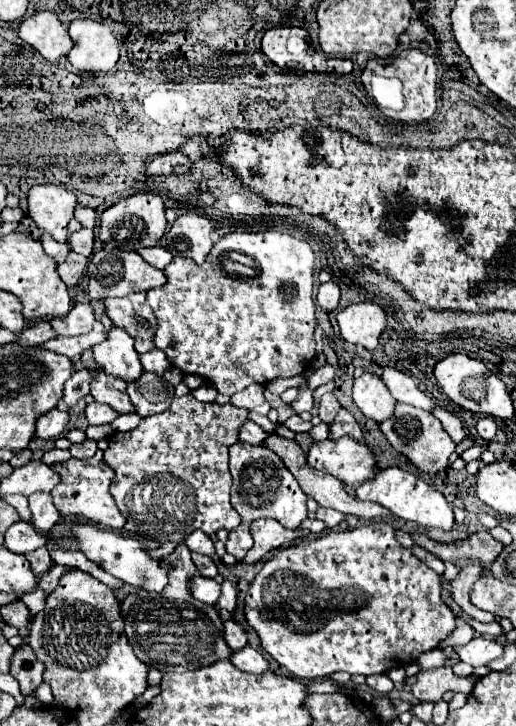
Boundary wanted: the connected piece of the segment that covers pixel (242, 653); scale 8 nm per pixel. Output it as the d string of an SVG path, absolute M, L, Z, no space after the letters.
M244 646L242 650L232 652L230 662L244 672L266 672L268 670L268 662L262 658L260 652L256 652L252 646Z

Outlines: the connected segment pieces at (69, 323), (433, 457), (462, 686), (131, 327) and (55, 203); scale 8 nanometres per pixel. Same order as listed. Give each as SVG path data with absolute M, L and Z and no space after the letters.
M74 304L74 308L66 316L52 318L50 324L52 324L52 328L60 336L80 336L80 334L86 334L94 326L92 306L88 306L88 304Z
M396 404L394 414L380 424L380 430L384 432L388 442L394 446L394 450L404 454L416 468L420 468L424 472L440 472L440 470L448 468L448 464L450 464L448 458L456 448L456 444L452 442L452 438L442 428L440 420L436 416L432 416L426 410L408 406L408 404Z
M440 666L440 668L430 668L430 670L420 670L416 674L412 694L420 702L438 702L446 690L468 694L472 686L474 686L472 680L454 676L450 666Z
M134 292L122 298L106 298L104 306L112 324L124 328L134 338L134 348L138 354L154 350L152 338L156 320L144 292Z
M56 184L34 186L28 192L28 216L56 242L68 242L68 222L76 206L76 194Z

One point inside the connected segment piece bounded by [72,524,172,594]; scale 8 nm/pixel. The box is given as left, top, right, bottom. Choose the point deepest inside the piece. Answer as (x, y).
(124, 557)

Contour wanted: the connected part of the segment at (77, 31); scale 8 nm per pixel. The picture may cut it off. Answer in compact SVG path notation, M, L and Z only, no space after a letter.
M80 18L70 22L70 36L74 40L68 52L70 64L80 72L110 72L118 58L120 48L114 32L96 20Z

